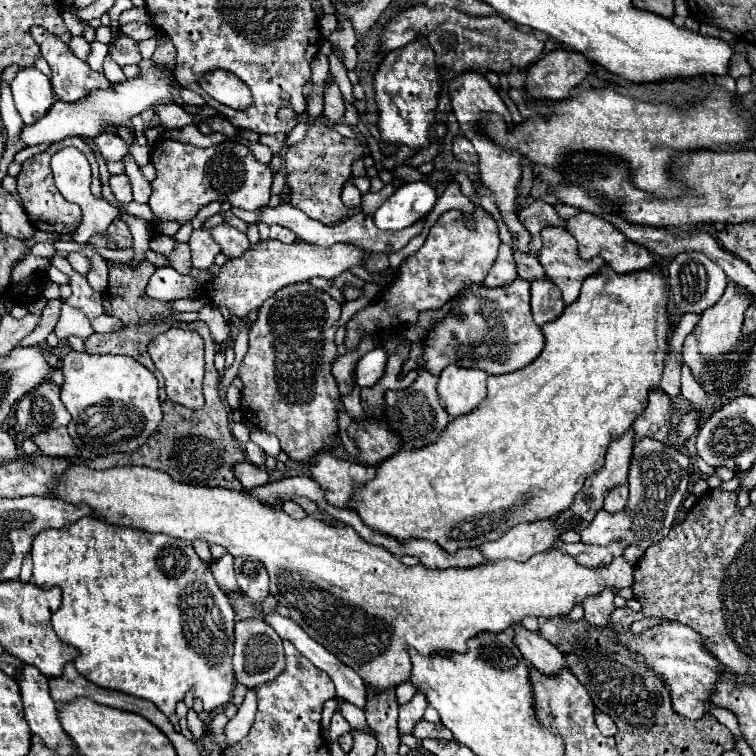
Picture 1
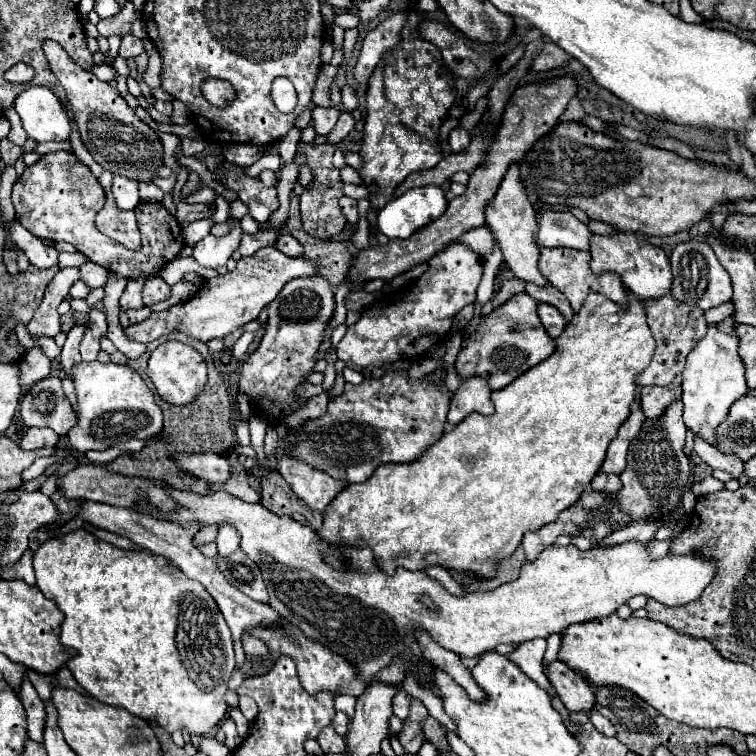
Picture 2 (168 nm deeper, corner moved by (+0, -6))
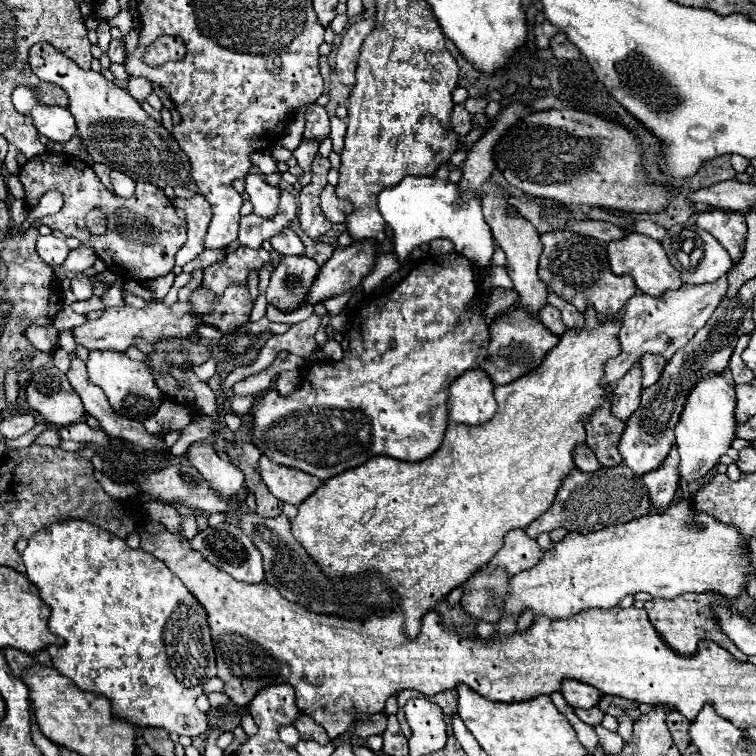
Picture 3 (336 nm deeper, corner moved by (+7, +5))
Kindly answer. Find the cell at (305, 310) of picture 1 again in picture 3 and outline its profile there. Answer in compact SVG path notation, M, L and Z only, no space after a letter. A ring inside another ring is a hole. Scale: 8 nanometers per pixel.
M283 256L271 272L267 300L281 300L283 310L295 310L307 296L319 266L307 256Z

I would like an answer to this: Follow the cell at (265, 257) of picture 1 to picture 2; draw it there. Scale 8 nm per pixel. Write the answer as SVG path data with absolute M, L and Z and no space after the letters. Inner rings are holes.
M264 247L250 257L242 257L234 271L208 279L194 297L184 303L178 303L162 313L152 313L146 321L136 323L126 329L126 335L132 341L150 343L160 335L168 335L174 329L208 343L214 337L224 337L242 325L254 321L260 311L276 299L282 287L298 277L314 277L318 275L318 265L306 257L288 257L276 247Z

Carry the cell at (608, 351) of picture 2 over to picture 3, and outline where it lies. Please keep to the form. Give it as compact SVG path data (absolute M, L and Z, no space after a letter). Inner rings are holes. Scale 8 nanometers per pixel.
M589 308L585 312L585 328L581 332L565 332L561 336L561 342L549 352L549 356L543 360L543 364L537 370L521 376L513 384L495 386L495 400L497 400L499 408L497 408L497 414L493 416L493 420L489 420L489 424L483 424L483 426L477 426L477 428L465 426L465 424L455 424L455 426L449 424L439 450L423 462L401 462L401 460L395 460L395 458L377 456L377 458L369 458L365 464L361 464L353 470L347 470L347 472L341 472L341 474L329 478L307 500L303 500L297 506L299 514L295 518L291 518L291 530L293 530L295 540L307 550L311 560L315 560L315 564L321 568L321 572L327 578L333 576L333 580L335 578L347 580L349 592L355 594L361 604L373 604L373 608L377 608L377 610L381 610L381 608L383 610L395 610L395 608L401 610L403 616L405 616L405 636L409 640L415 640L415 636L421 630L423 614L433 610L437 602L445 600L445 596L453 588L463 586L477 568L485 566L501 550L503 538L509 530L525 528L529 522L537 520L553 504L555 492L561 486L563 476L567 476L571 472L571 468L575 468L573 448L575 448L577 442L585 440L585 420L591 416L591 412L595 408L601 406L601 398L605 398L605 388L599 382L601 382L601 376L603 376L605 360L613 358L621 348L619 340L617 340L617 328L619 326L621 326L621 322L613 320L613 318L607 318L605 322L597 320L597 314L593 312L593 308Z

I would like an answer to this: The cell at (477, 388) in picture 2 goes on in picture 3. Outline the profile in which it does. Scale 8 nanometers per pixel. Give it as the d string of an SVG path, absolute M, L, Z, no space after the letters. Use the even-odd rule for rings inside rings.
M483 368L467 370L451 386L449 418L455 424L467 426L479 426L489 422L497 412L493 388L495 386Z

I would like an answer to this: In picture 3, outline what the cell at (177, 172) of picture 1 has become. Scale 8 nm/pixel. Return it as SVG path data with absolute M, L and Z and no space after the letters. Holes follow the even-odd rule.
M249 174L245 176L245 190L249 194L249 200L255 208L255 214L261 218L273 218L277 216L277 208L279 208L279 196L281 190L267 184L259 174Z

